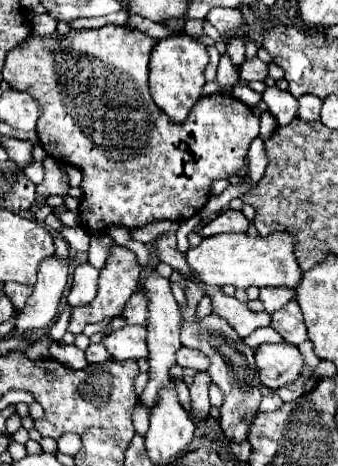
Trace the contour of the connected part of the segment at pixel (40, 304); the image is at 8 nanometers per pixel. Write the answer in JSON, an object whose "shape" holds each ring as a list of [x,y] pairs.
{"shape":[[[51,256],[39,264],[37,284],[27,298],[25,308],[17,314],[19,330],[39,330],[53,322],[69,274],[69,262]]]}

